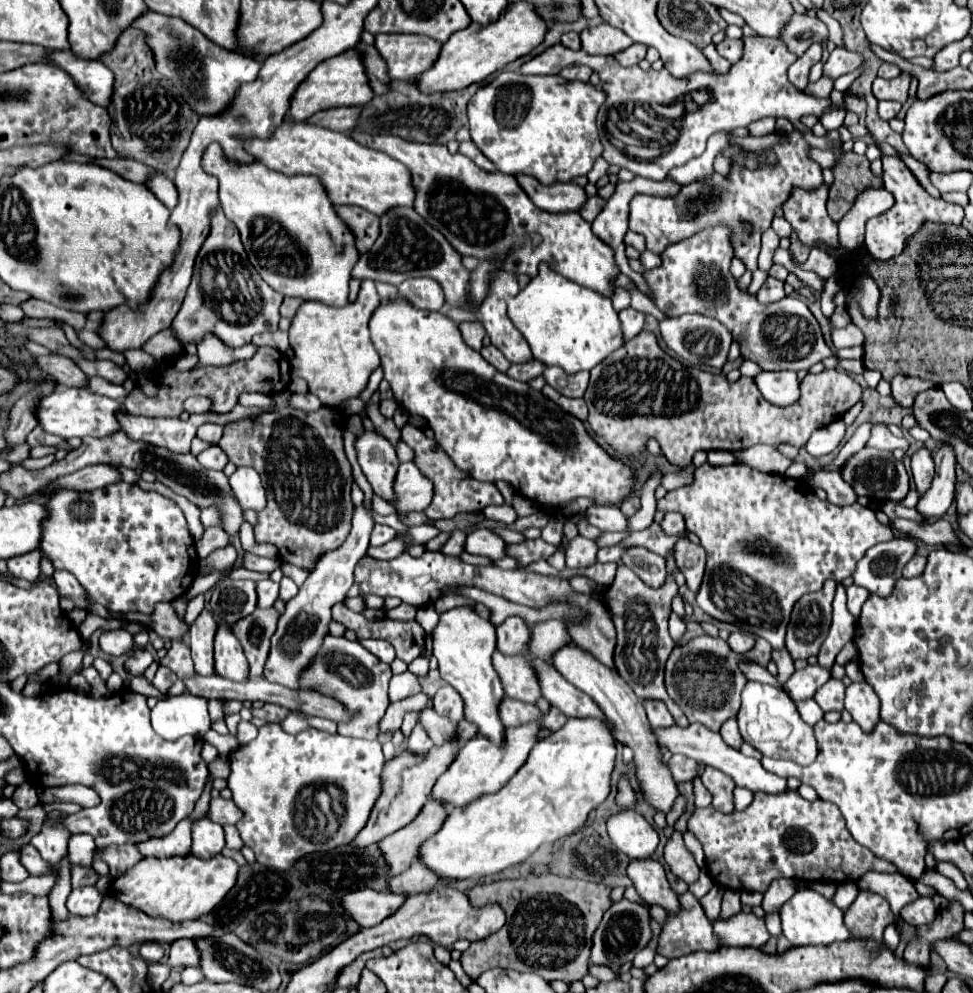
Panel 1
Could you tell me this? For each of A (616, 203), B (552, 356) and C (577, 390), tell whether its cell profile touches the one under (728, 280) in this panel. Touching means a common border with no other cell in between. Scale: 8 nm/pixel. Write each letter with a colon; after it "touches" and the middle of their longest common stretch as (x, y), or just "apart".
A: touches (647, 284)
B: apart
C: apart

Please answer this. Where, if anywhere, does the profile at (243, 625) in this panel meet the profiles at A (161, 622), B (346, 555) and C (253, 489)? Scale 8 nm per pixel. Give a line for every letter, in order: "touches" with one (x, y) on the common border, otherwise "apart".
A: apart
B: touches (269, 644)
C: apart

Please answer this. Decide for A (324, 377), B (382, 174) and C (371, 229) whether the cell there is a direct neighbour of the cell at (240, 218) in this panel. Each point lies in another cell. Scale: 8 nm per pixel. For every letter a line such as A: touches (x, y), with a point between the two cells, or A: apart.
A: touches (326, 304)
B: touches (299, 174)
C: touches (348, 228)

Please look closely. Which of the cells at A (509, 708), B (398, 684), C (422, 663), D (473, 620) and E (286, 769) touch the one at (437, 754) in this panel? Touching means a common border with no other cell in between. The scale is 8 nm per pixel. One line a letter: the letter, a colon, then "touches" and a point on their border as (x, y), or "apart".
A: apart
B: apart
C: apart
D: touches (471, 723)
E: touches (374, 803)

